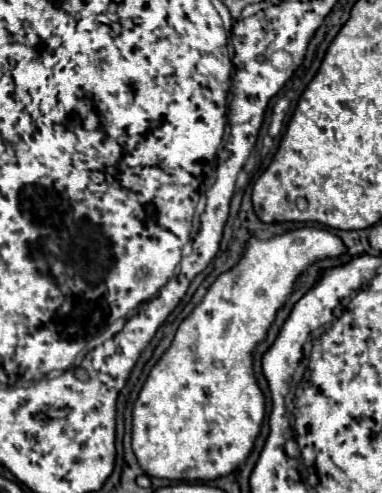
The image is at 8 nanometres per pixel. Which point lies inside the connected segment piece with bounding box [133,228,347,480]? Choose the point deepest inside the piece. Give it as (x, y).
(197, 417)

